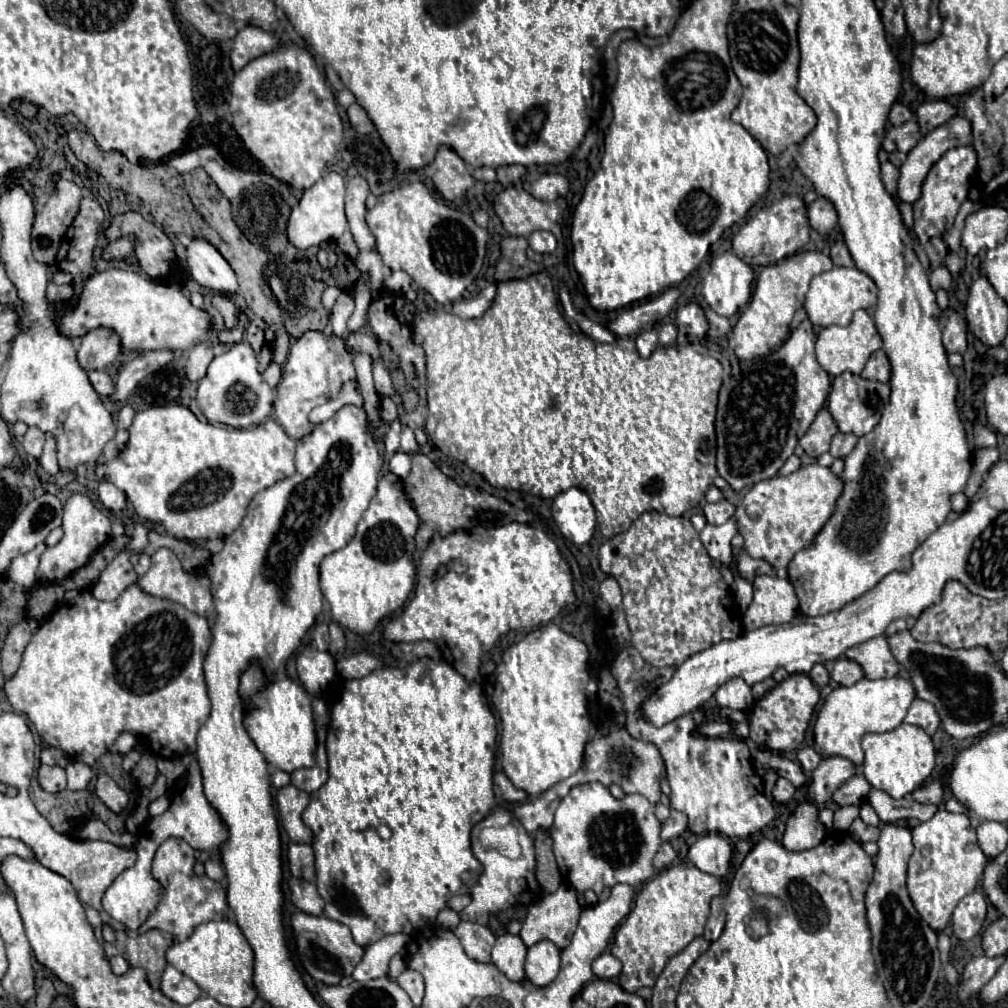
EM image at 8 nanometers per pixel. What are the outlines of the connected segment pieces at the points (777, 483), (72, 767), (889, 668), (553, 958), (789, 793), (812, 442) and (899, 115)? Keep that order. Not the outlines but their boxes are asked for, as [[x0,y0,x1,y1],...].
[[736,463,842,567],[66,761,92,789],[846,635,900,679],[526,941,560,987],[772,779,796,805],[800,409,838,457],[888,103,912,125]]

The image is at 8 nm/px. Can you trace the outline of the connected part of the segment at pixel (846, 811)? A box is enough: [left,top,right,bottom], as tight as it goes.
[834,805,860,831]

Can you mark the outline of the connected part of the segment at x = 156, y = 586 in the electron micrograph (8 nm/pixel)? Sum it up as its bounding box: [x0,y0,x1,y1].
[138,549,214,619]

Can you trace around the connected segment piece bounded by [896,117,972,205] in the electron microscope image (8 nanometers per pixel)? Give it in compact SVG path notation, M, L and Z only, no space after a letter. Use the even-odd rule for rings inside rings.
M952 117L950 121L946 121L944 125L936 127L934 131L930 131L928 135L924 135L918 145L908 153L906 161L900 167L900 179L898 179L898 201L902 203L914 203L920 197L920 189L922 189L922 181L926 179L930 167L952 147L960 147L960 145L970 145L972 143L972 127L964 117Z

